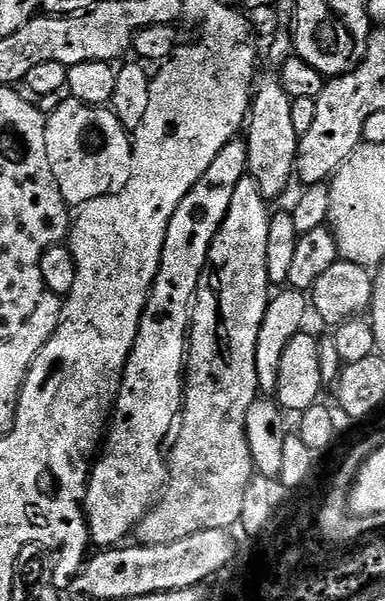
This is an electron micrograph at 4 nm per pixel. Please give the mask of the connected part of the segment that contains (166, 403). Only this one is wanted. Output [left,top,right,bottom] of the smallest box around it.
[84,139,248,549]

